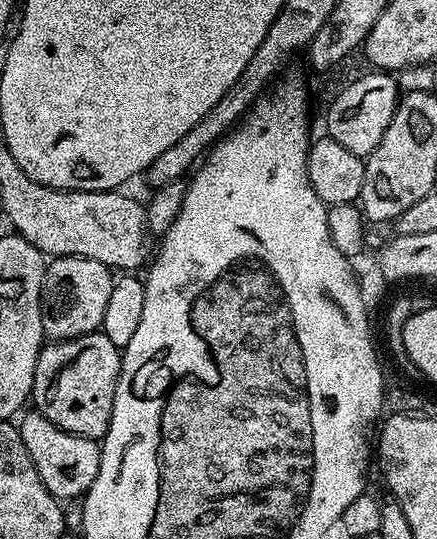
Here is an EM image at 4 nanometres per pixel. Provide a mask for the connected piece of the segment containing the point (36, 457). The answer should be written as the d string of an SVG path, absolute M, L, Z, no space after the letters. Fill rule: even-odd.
M29 412L20 418L19 428L23 447L27 447L27 455L31 455L31 463L35 463L35 471L39 471L43 487L47 487L47 491L51 491L51 495L58 499L84 498L89 492L91 483L95 483L99 475L100 444L94 438L80 437L55 427L55 423L51 423L51 419L47 419L42 413Z

